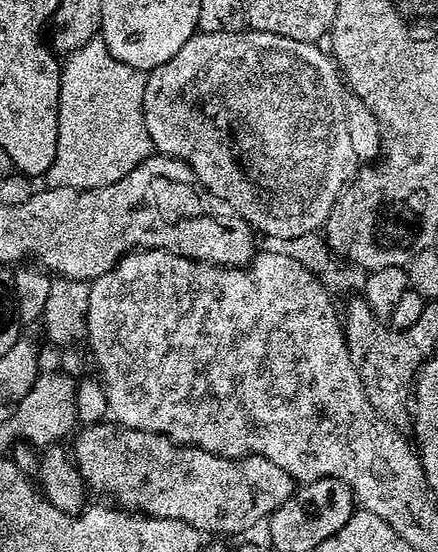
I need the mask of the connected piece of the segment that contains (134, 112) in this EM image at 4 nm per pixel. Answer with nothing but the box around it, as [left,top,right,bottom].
[47,37,152,191]

